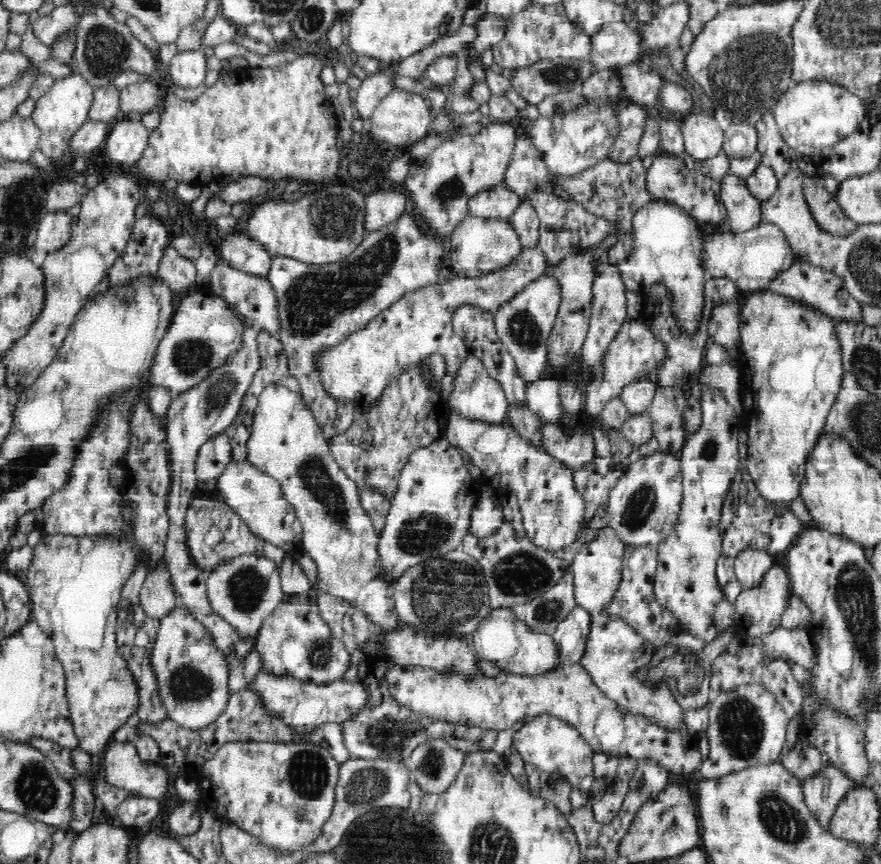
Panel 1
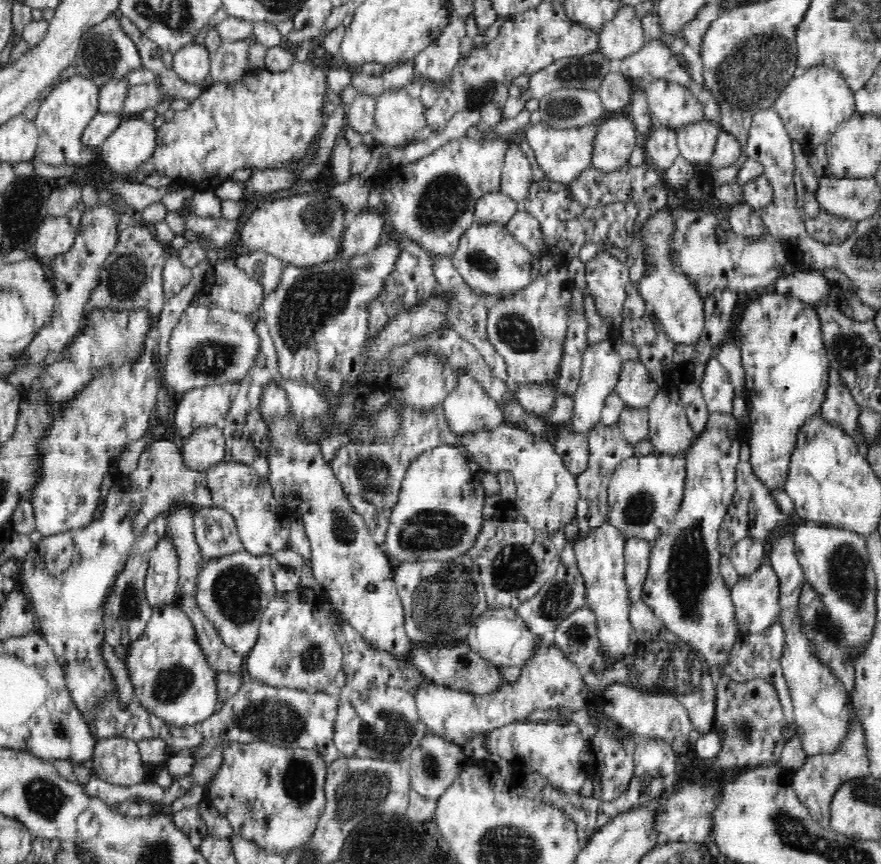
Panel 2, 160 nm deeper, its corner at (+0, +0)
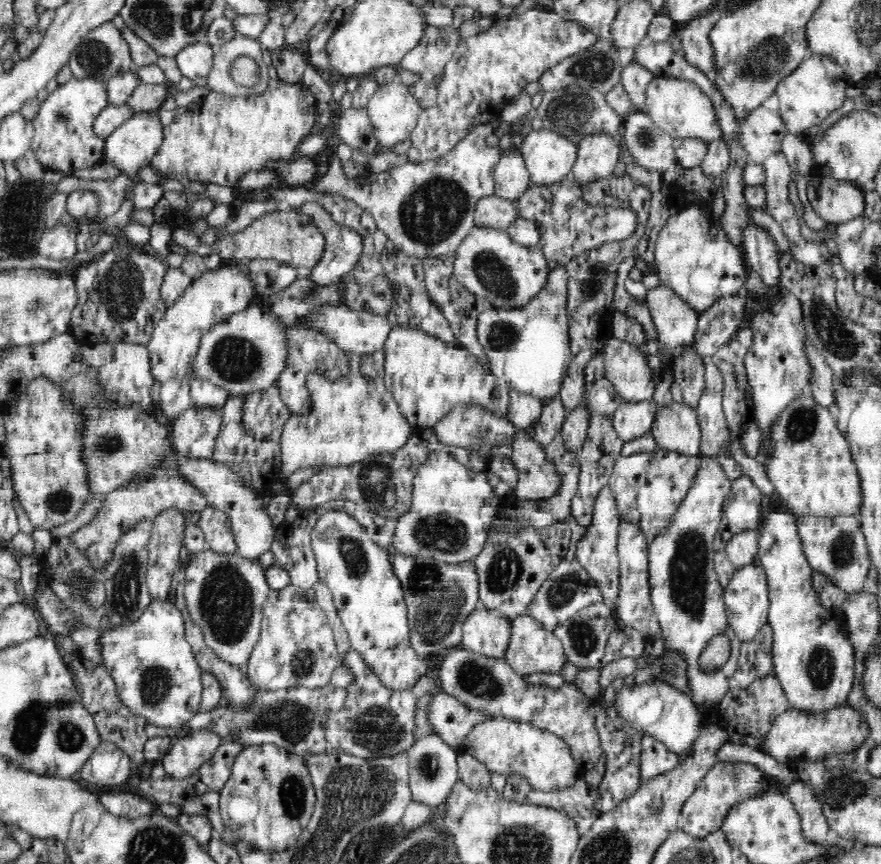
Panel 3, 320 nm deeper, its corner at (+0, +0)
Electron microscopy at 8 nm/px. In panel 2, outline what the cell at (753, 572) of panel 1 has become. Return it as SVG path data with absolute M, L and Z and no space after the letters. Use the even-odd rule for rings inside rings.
M746 538L732 547L728 555L736 572L742 576L750 576L764 564L766 560L766 545L763 542Z

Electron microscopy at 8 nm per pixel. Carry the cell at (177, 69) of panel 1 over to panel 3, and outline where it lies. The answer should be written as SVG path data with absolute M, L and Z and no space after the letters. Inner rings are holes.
M198 42L186 45L175 58L182 76L196 79L210 72L213 56L213 48L208 42Z

